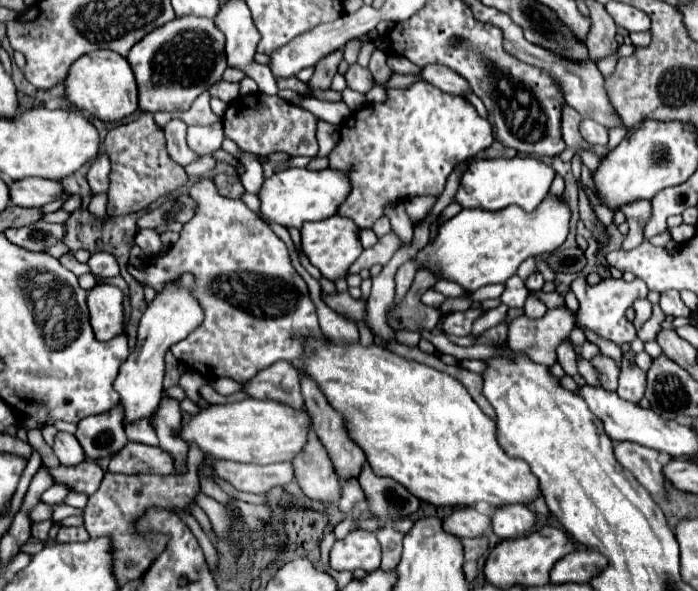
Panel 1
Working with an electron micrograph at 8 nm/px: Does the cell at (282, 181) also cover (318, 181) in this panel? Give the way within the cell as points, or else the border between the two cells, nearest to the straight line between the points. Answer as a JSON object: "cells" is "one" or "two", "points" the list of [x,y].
{"cells":"one","points":[[300,183]]}

